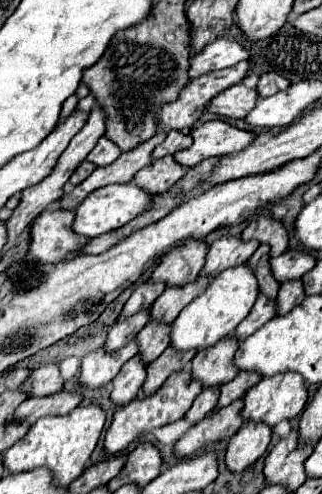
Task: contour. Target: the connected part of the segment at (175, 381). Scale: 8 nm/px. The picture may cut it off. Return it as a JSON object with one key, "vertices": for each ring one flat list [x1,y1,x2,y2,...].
{"vertices":[[189,367,179,371,179,373,173,373,167,383,155,393,155,395,149,395,149,397,135,397,133,403,121,407,115,411,113,415,113,421,105,433,105,453,107,455,117,455,121,451,125,451,133,441,137,441,145,431,151,431,151,429,157,429,157,427,163,427,167,423,173,423,173,421,179,421,187,409,191,407,191,403,195,401,195,397,201,393,201,383,199,381,193,381,191,379,191,371]]}

